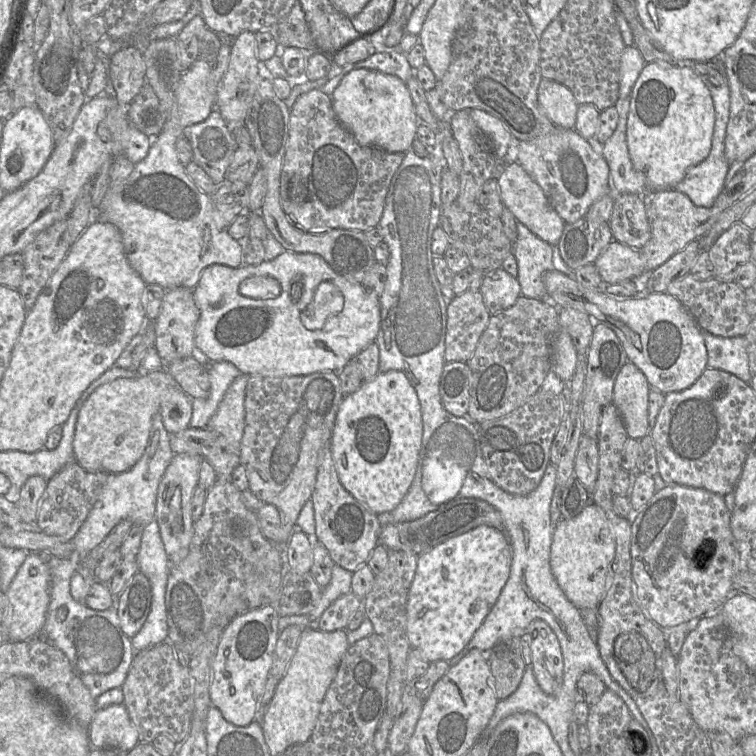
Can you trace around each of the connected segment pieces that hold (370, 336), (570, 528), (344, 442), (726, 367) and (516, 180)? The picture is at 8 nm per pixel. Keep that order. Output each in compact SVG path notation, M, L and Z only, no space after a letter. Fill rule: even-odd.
M285 250L271 261L264 260L258 265L243 264L238 268L232 268L222 264L212 264L202 271L199 282L193 289L193 296L200 310L200 317L195 328L195 346L198 353L213 362L231 362L241 373L248 376L288 377L306 376L322 371L339 372L356 355L376 341L379 330L380 296L377 296L375 293L366 294L361 283L349 280L337 274L321 256L312 253L297 253ZM253 276L274 278L279 283L280 294L272 299L255 299L243 296L239 291L239 285L243 280Z
M589 504L573 519L563 519L555 527L550 554L552 573L565 596L578 609L597 608L604 599L616 554L616 542L605 512Z
M379 372L373 379L363 382L354 393L343 397L331 437L332 457L342 486L374 514L389 514L407 494L416 474L421 443L420 402L403 372Z
M703 331L707 349L707 368L727 371L743 382L750 382L745 336L721 337Z
M518 162L504 166L499 172L498 187L504 207L514 215L516 220L541 240L551 246L557 246L566 223L551 206L541 187Z

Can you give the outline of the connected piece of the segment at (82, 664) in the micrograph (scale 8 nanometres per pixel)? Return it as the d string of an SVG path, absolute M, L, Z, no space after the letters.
M75 549L68 558L53 556L47 564L51 573L50 601L42 634L67 656L74 673L96 700L102 693L122 687L136 653L131 639L120 627L117 598L114 597L112 607L93 610L72 597L71 578L76 571L82 569L84 557Z

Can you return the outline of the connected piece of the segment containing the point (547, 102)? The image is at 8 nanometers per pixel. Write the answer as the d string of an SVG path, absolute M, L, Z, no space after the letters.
M542 78L537 99L541 111L556 127L575 128L579 105L566 86L554 80Z

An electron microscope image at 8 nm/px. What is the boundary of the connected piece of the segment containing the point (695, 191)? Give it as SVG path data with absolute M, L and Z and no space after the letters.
M708 74L703 75L702 80L710 91L715 110L715 123L712 135L711 150L705 160L691 167L687 171L684 179L679 182L674 189L685 194L695 206L708 208L715 203L717 197L722 191L730 166L730 163L725 157L724 144L730 112L730 89L727 77L726 83L719 87L715 87L711 84L708 78Z

